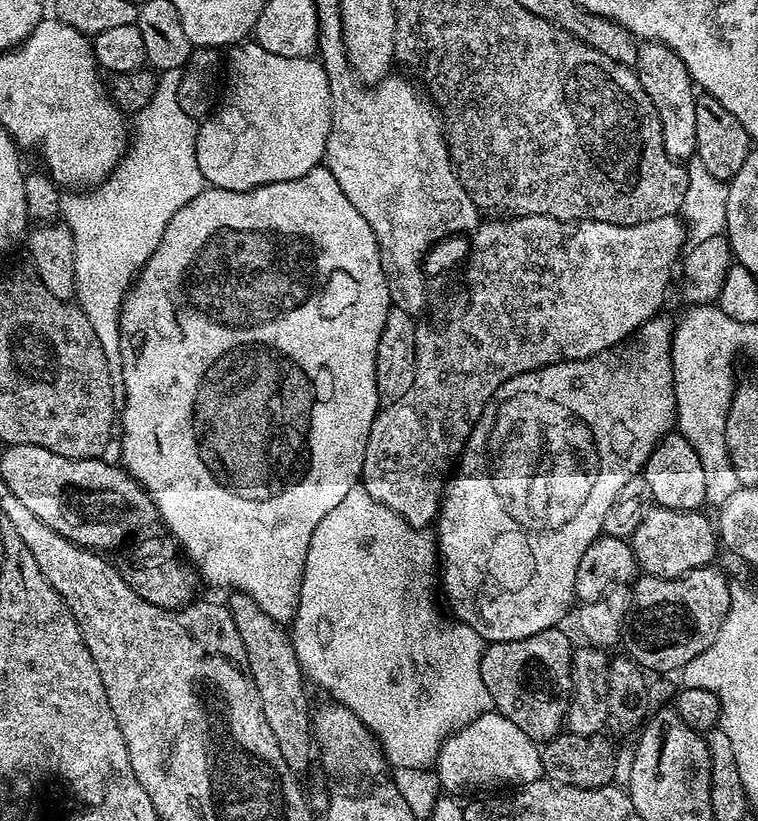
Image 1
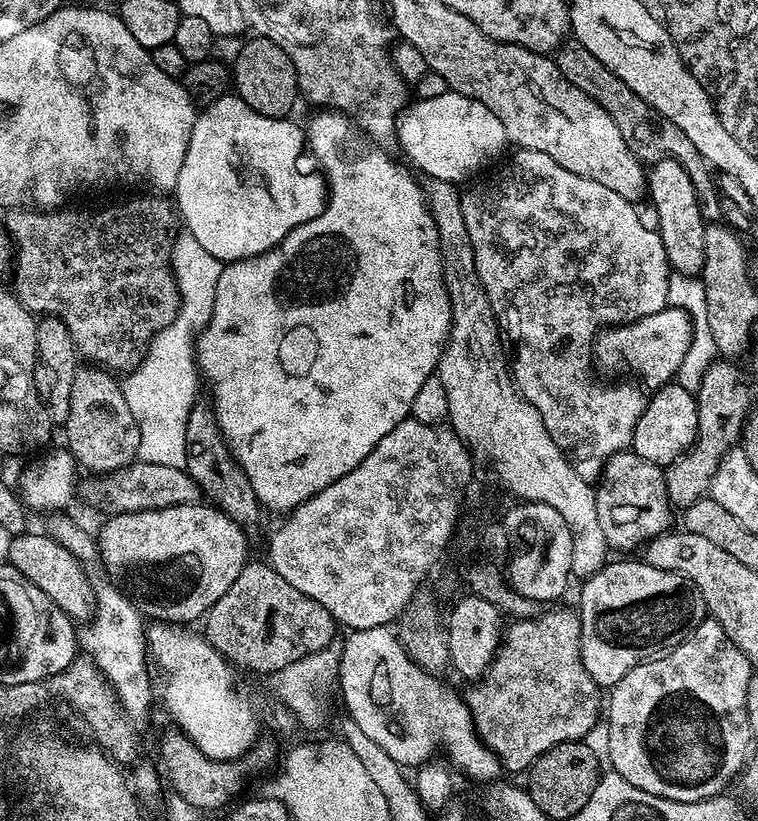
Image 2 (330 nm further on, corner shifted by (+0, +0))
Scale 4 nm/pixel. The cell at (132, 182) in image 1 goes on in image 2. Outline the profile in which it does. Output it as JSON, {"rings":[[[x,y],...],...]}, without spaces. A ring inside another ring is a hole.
{"rings":[[[181,231],[172,243],[172,272],[180,291],[180,314],[170,326],[152,337],[140,365],[133,368],[122,380],[126,406],[130,406],[134,422],[138,422],[140,460],[158,462],[158,466],[187,469],[186,422],[190,418],[190,410],[198,402],[196,337],[212,317],[218,278],[223,269],[222,261],[214,258],[214,254],[204,249],[188,231]]]}

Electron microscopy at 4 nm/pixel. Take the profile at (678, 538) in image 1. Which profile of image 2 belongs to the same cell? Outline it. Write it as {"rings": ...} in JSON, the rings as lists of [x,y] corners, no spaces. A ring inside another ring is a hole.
{"rings":[[[625,450],[609,458],[595,489],[598,526],[602,526],[602,534],[606,534],[609,549],[639,549],[673,527],[674,509],[666,494],[664,468],[646,462],[637,452]]]}

